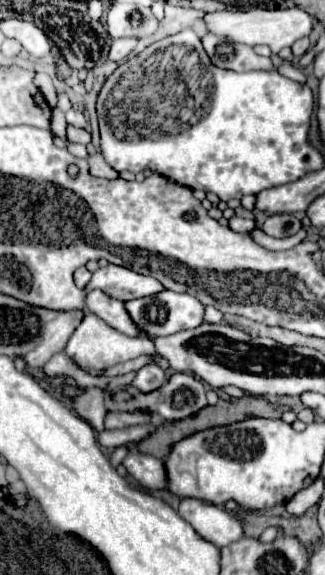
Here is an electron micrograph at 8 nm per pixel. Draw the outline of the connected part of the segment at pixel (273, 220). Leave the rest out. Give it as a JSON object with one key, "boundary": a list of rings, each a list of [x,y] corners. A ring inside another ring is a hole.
{"boundary":[[[269,215],[263,223],[263,231],[271,237],[291,237],[301,229],[301,221],[293,215]]]}

